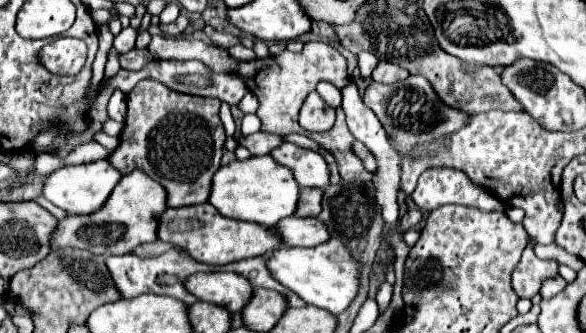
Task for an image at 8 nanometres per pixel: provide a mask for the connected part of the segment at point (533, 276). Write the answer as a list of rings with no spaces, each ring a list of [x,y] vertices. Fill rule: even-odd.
[[[530,239],[519,263],[513,270],[511,283],[519,298],[531,298],[539,292],[539,282],[547,276],[558,274],[554,260],[541,260],[534,253],[535,241]]]

